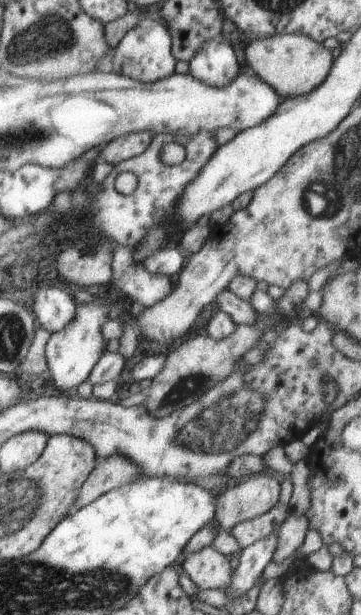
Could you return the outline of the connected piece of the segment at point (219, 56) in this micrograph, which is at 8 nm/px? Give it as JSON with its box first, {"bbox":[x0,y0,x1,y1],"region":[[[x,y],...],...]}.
{"bbox":[189,35,240,88],"region":[[[224,35],[209,40],[189,62],[189,73],[214,88],[227,87],[240,74],[239,61]]]}

